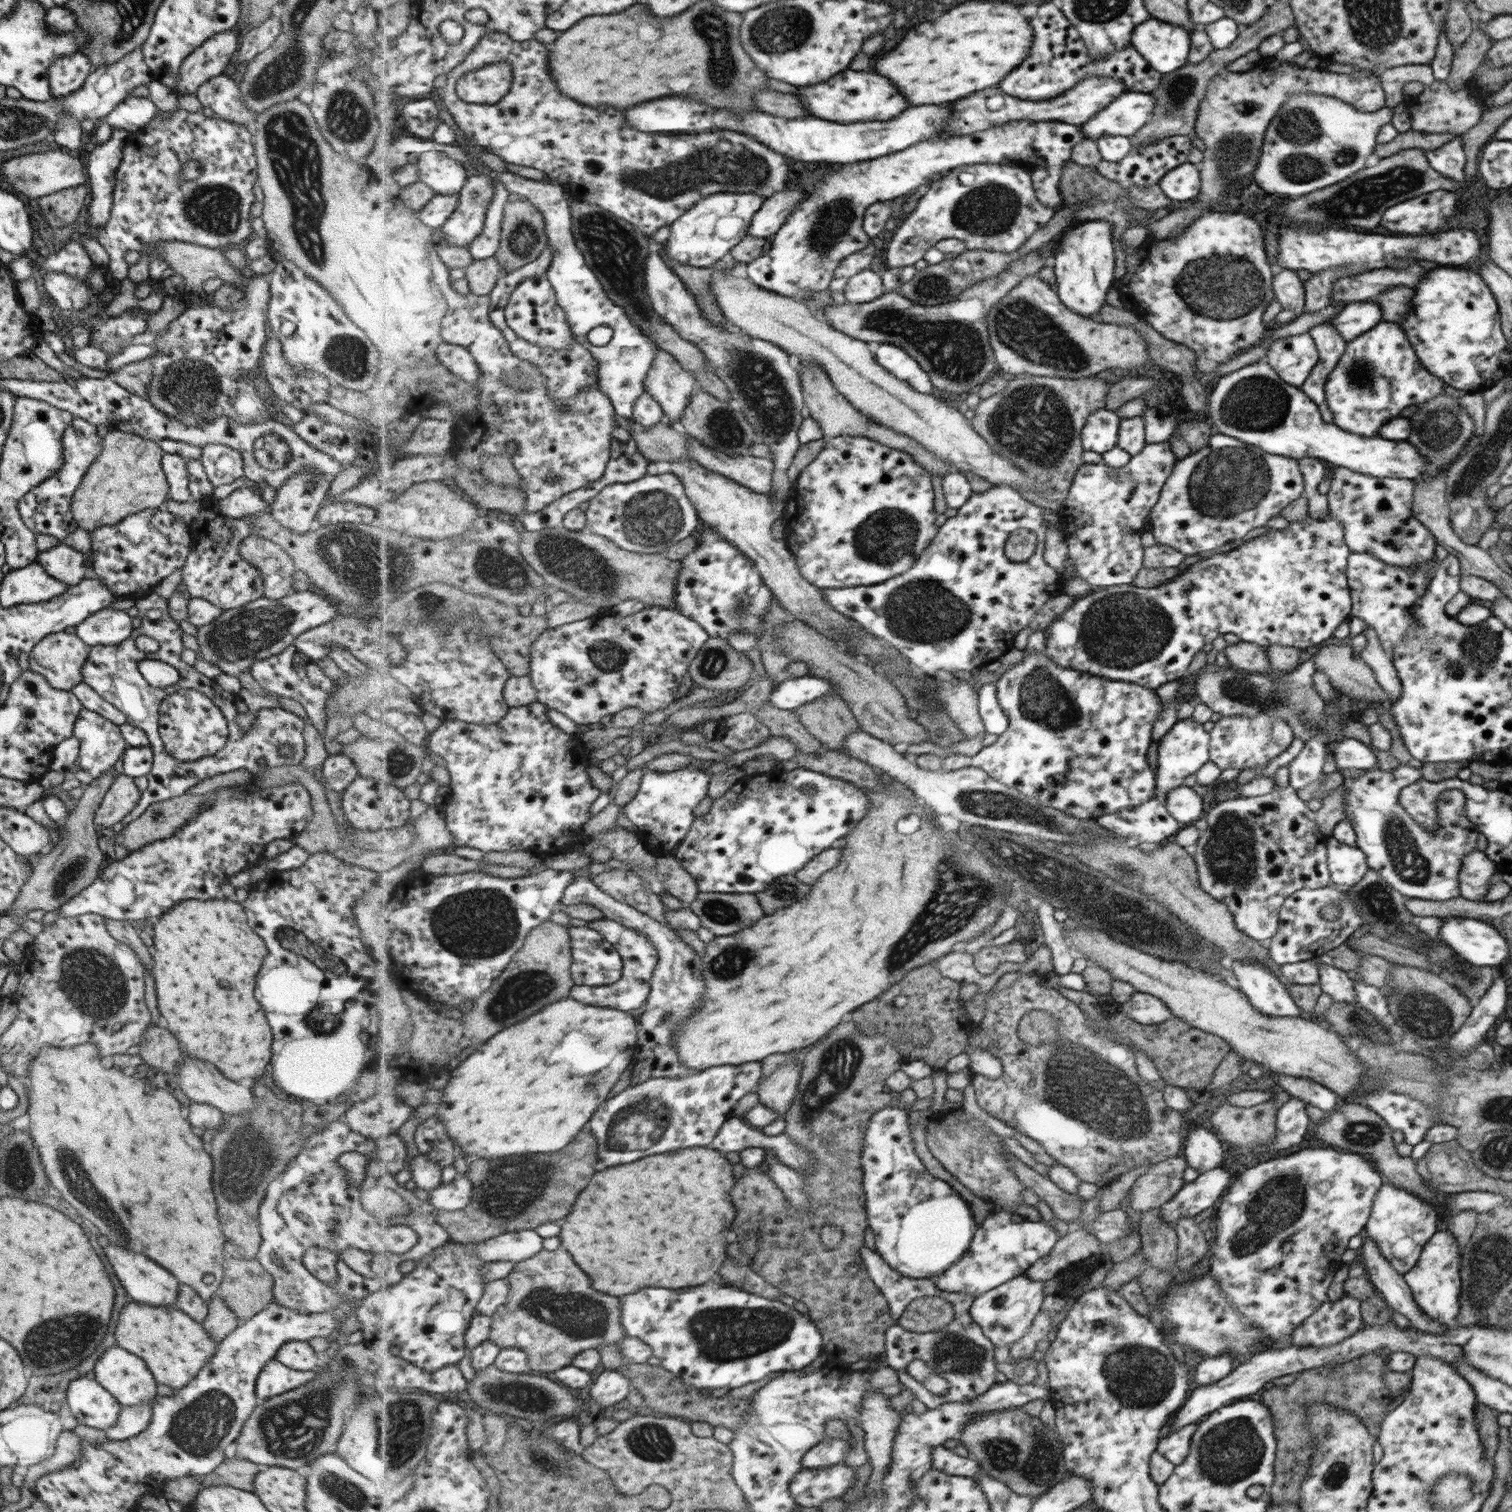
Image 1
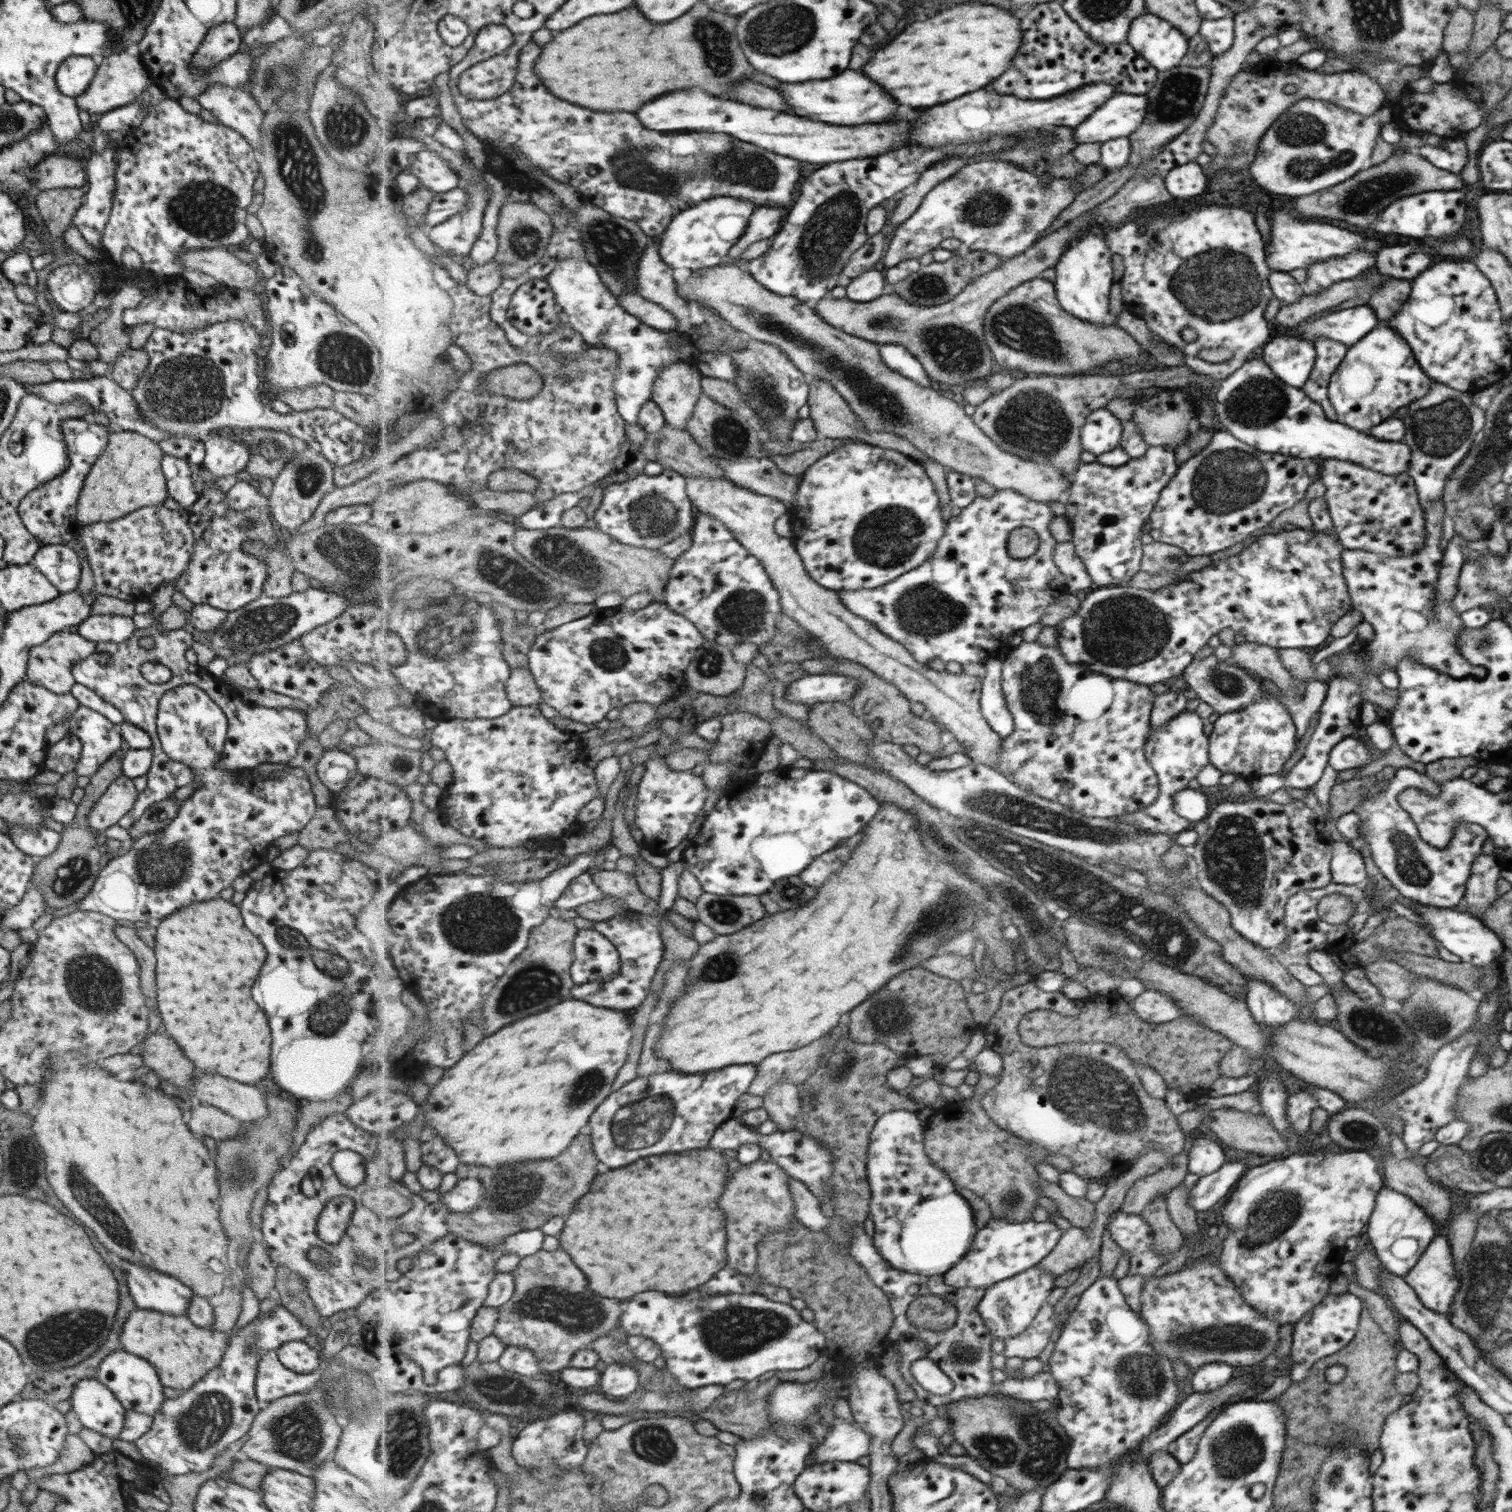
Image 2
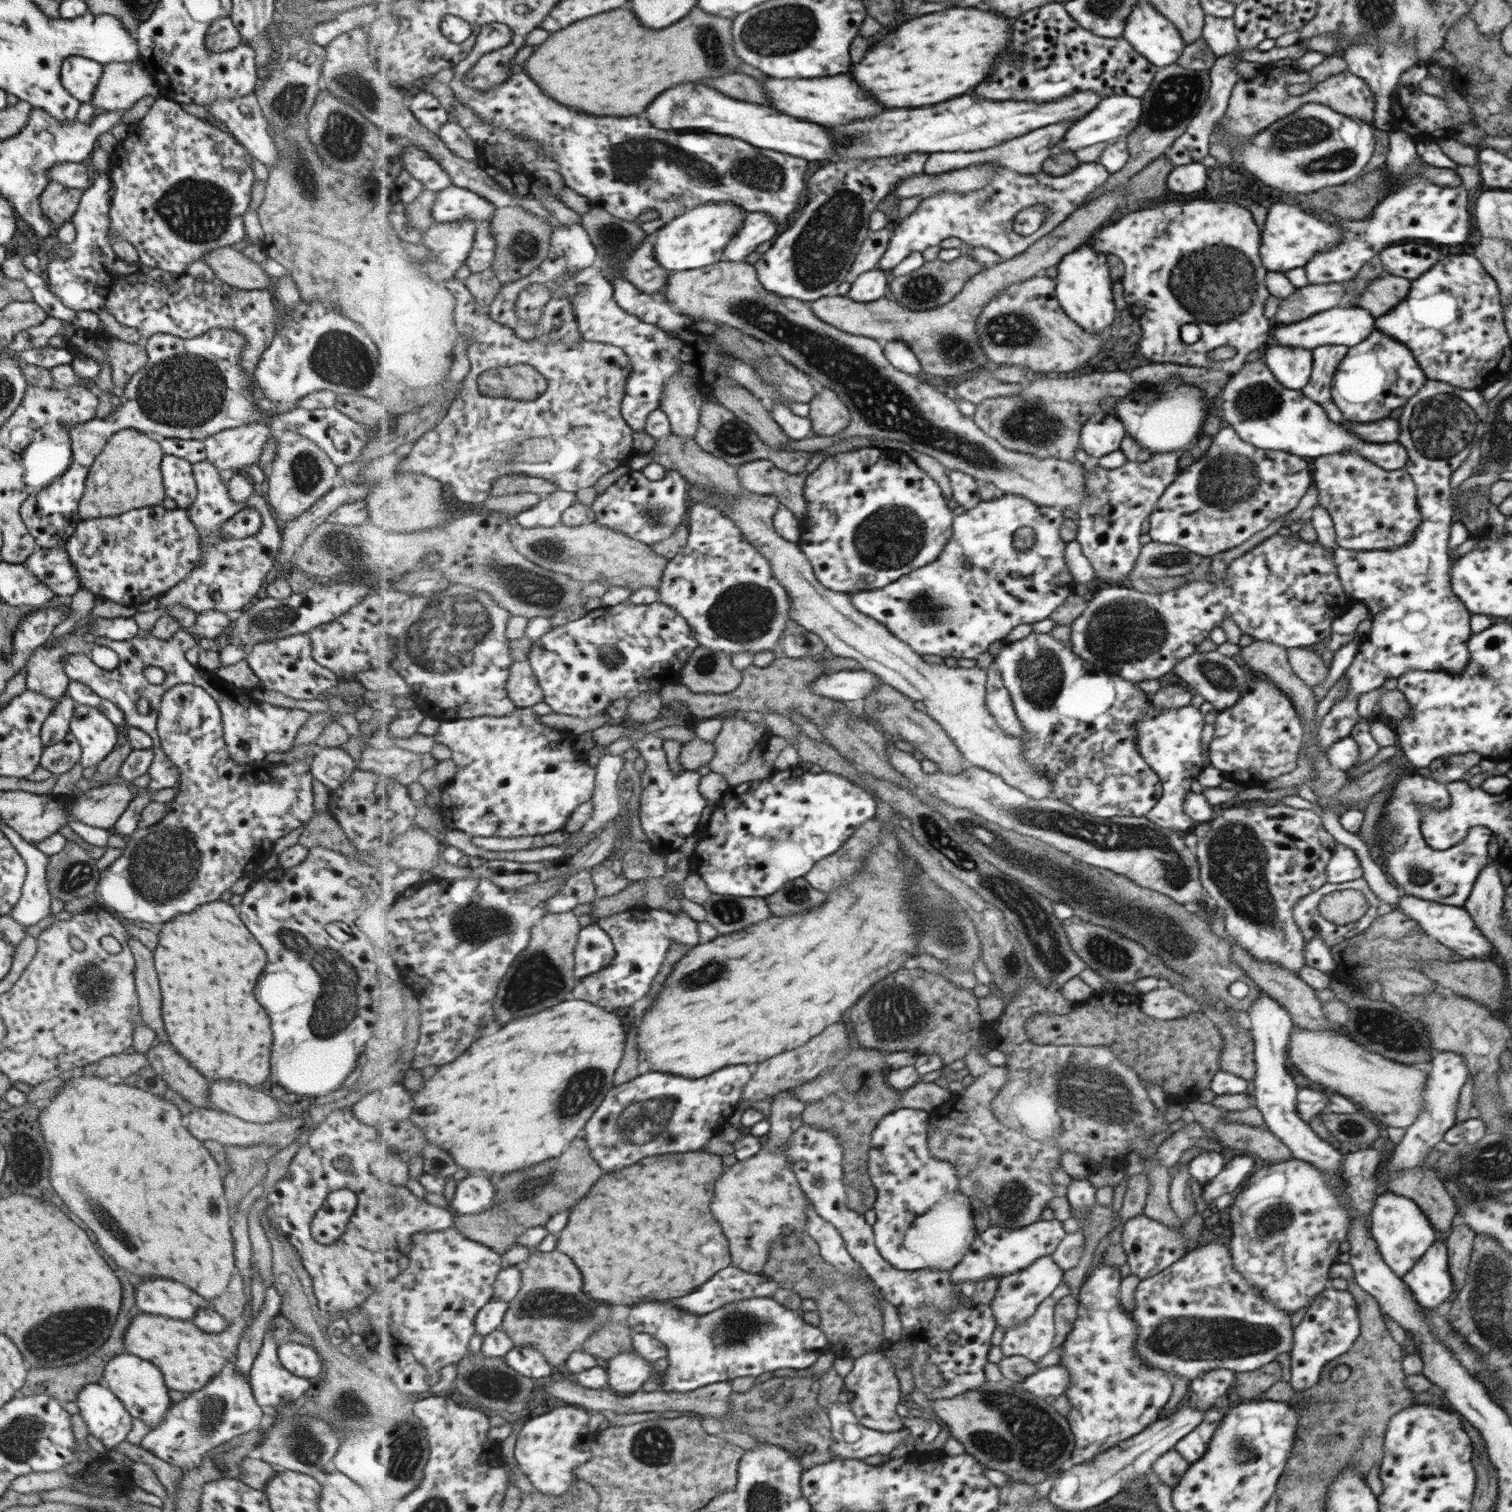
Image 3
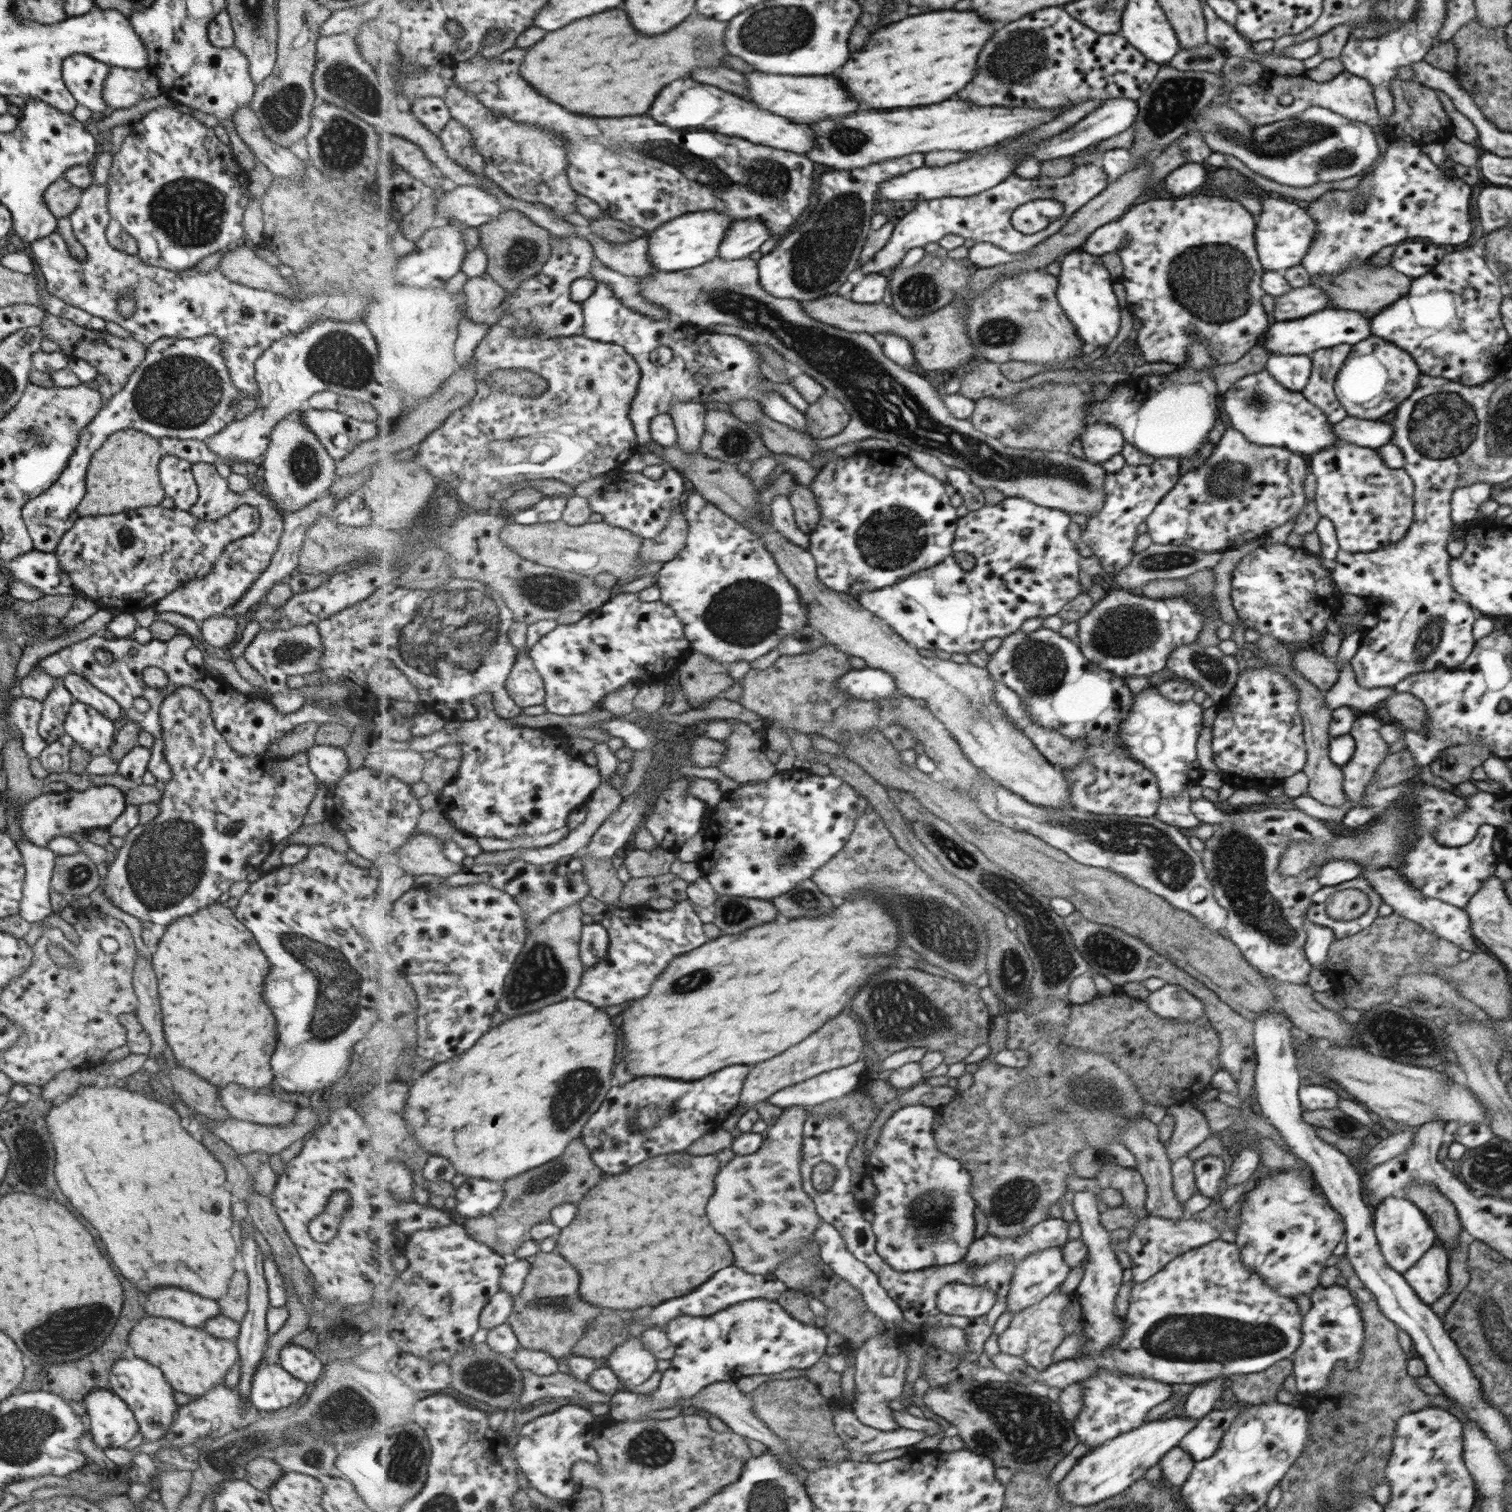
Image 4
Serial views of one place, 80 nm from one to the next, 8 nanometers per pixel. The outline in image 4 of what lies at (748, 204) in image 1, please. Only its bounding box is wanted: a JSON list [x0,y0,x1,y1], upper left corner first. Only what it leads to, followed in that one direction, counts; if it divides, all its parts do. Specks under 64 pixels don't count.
[647,210,733,272]

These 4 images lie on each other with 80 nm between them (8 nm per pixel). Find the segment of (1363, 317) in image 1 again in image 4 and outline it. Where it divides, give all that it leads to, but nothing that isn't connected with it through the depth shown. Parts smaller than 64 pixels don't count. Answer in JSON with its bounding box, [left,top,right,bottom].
[1259,308,1370,356]

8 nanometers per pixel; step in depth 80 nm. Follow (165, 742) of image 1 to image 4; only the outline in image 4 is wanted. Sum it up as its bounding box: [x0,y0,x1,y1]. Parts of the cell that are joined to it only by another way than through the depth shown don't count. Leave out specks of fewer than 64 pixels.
[101,686,318,926]

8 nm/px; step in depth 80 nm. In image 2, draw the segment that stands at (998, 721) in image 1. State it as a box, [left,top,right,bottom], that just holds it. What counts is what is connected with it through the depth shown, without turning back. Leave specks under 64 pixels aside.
[982,656,1015,737]

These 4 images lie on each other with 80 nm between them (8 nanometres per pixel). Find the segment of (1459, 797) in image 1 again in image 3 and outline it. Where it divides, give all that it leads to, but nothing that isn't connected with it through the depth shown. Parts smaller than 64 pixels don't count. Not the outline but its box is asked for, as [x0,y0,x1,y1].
[1373,768,1492,906]

